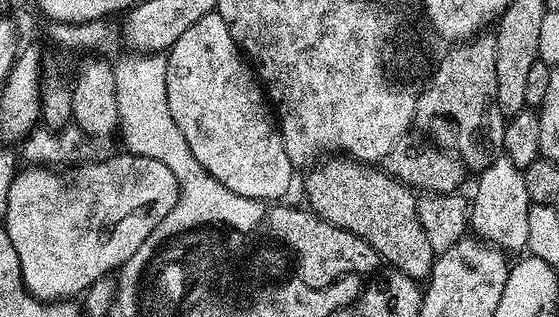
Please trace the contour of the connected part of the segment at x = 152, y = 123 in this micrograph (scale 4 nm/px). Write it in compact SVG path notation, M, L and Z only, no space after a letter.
M160 54L127 55L120 61L115 61L113 70L118 92L119 133L124 134L124 140L128 143L127 151L131 155L154 158L158 162L162 162L162 166L167 166L170 174L174 174L180 184L180 197L174 210L170 210L170 214L166 214L166 218L162 218L162 222L158 222L158 226L154 226L150 238L146 238L146 242L142 242L144 248L148 248L148 252L156 256L173 236L210 224L213 221L232 221L232 224L239 225L239 229L250 228L256 224L256 220L264 222L266 218L265 201L246 198L242 194L234 194L229 188L222 186L222 182L218 182L218 178L214 178L204 171L198 158L194 158L190 146L186 146L186 138L182 138L182 130L178 130L178 122L174 122L174 118L170 115L170 102L166 102L167 59Z

